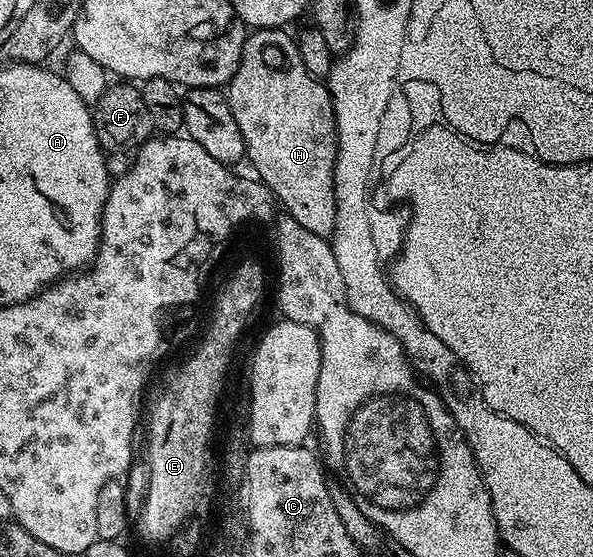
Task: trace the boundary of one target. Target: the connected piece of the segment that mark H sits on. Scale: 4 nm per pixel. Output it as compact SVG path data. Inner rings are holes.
M285 28L280 29L256 29L247 36L243 43L243 53L240 55L239 66L228 82L228 100L230 110L236 119L236 127L240 127L240 135L244 135L246 144L245 160L250 161L250 165L255 169L257 180L263 185L269 187L270 192L274 194L277 204L284 208L285 216L296 219L300 227L305 227L312 231L312 235L320 235L329 238L334 232L336 223L336 195L334 194L334 168L336 167L336 151L338 150L338 121L334 118L334 104L330 98L330 91L321 80L315 79L304 71L304 63L300 59L297 40L293 36L286 34Z

